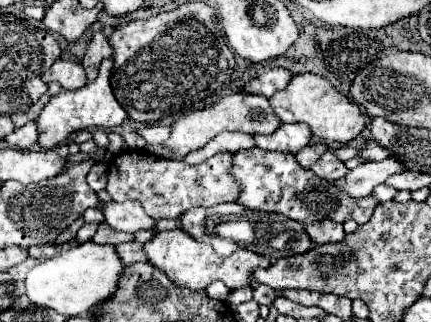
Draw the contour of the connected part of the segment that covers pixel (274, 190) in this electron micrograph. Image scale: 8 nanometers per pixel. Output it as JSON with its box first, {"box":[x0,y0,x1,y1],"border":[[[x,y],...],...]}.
{"box":[232,147,378,225],"border":[[[258,147],[238,151],[234,155],[232,171],[242,187],[238,199],[240,205],[258,211],[282,213],[288,219],[300,223],[318,223],[322,219],[344,223],[348,219],[354,219],[358,225],[364,225],[370,221],[370,215],[378,205],[378,199],[374,199],[374,195],[368,195],[366,199],[350,199],[350,195],[342,195],[342,191],[338,191],[332,181],[318,179],[310,169],[304,169],[292,153],[262,151]]]}

